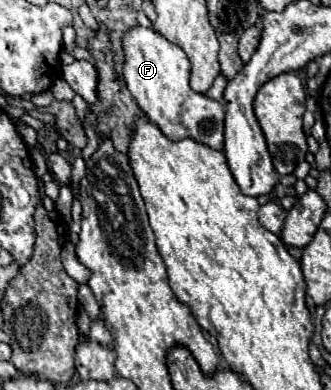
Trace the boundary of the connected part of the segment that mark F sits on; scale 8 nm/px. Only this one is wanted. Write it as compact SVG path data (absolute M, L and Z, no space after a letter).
M135 27L123 37L125 49L125 83L149 117L153 125L161 129L171 141L181 141L185 137L199 139L199 143L223 151L223 127L225 127L225 105L209 99L203 93L195 93L189 87L191 63L181 47L169 43L163 35L153 29Z

